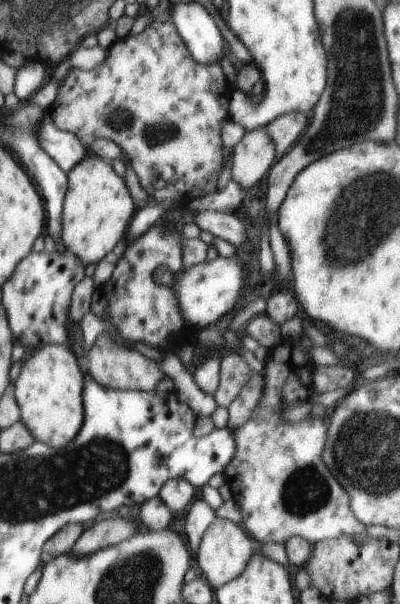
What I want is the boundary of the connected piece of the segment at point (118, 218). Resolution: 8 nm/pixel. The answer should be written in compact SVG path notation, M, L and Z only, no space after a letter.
M92 153L86 155L72 167L72 170L67 172L67 191L63 202L61 232L64 246L81 260L81 264L84 263L87 266L92 262L98 263L108 252L111 252L118 242L122 241L127 226L135 214L134 203L125 180L114 171L111 163Z

